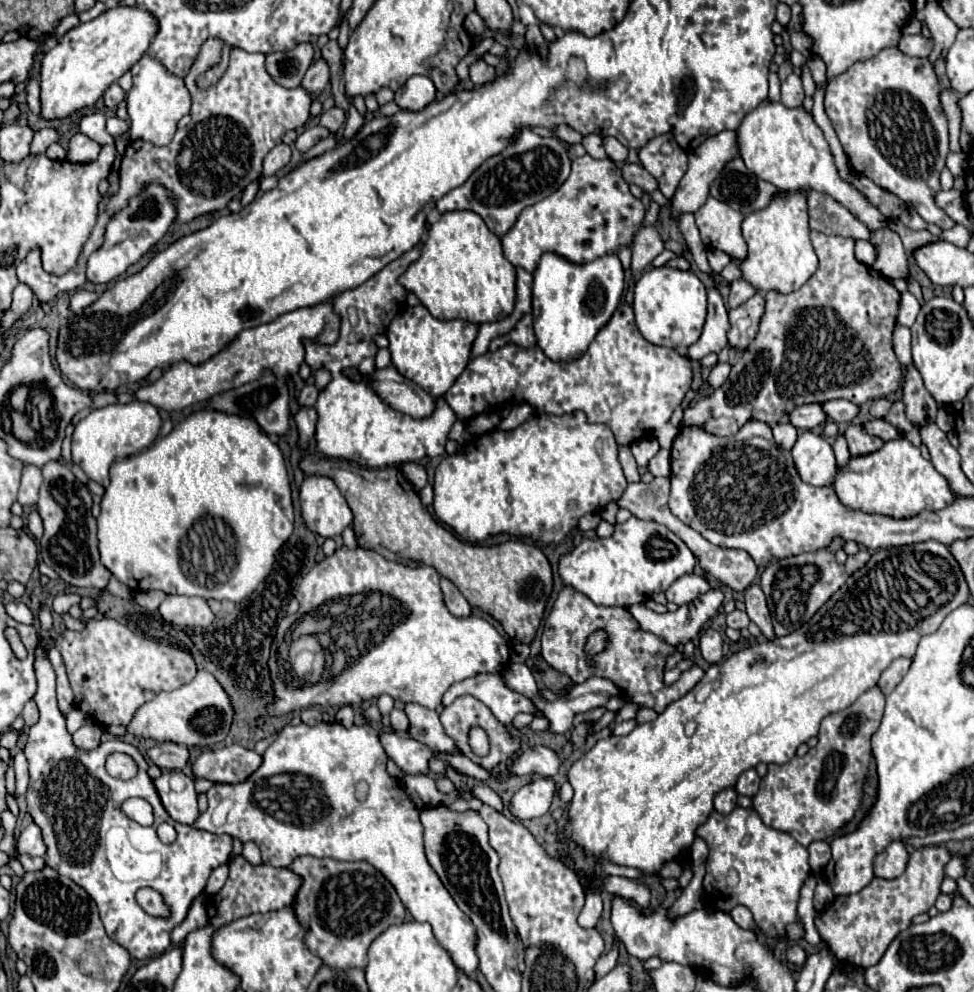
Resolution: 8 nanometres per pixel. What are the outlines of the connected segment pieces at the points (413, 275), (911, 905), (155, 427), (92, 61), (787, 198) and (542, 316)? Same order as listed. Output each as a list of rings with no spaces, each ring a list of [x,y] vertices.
[[[449,211],[431,225],[427,239],[423,241],[421,257],[409,265],[409,269],[399,277],[399,283],[417,295],[417,299],[429,309],[437,319],[463,319],[475,325],[487,321],[505,319],[515,305],[515,267],[505,259],[501,249],[501,239],[493,235],[485,221],[473,211]]]
[[[921,847],[909,855],[909,863],[903,875],[897,879],[873,879],[863,891],[855,895],[837,897],[835,903],[815,915],[815,927],[821,939],[831,947],[831,953],[849,965],[861,965],[863,969],[877,965],[879,957],[887,951],[889,943],[899,935],[903,925],[911,925],[911,919],[919,913],[927,913],[935,903],[939,885],[943,881],[943,867],[951,859],[945,847]]]
[[[131,401],[127,405],[107,405],[101,409],[93,409],[85,419],[81,419],[73,431],[73,463],[81,465],[89,479],[101,483],[103,487],[109,485],[109,467],[117,459],[131,457],[143,449],[147,449],[161,427],[161,415],[157,407],[151,403]]]
[[[117,5],[97,19],[79,23],[67,31],[59,43],[45,53],[41,63],[41,117],[63,119],[77,109],[91,107],[111,83],[147,53],[157,31],[159,23],[155,17],[137,5]]]
[[[797,189],[797,191],[787,191],[781,195],[775,195],[773,201],[759,211],[753,211],[745,217],[743,221],[743,237],[747,241],[749,247],[749,257],[745,263],[741,263],[741,271],[743,271],[743,279],[747,279],[751,285],[755,285],[761,291],[781,291],[781,293],[791,293],[795,289],[799,289],[817,269],[817,255],[811,247],[809,241],[809,213],[807,213],[807,193],[805,189]]]
[[[547,251],[541,255],[533,277],[533,327],[537,345],[555,361],[575,359],[589,347],[595,333],[619,307],[625,289],[625,271],[615,253],[577,265]]]

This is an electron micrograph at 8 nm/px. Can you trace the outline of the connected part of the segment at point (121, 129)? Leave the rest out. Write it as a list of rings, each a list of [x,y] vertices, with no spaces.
[[[109,117],[107,119],[107,131],[115,137],[115,145],[117,145],[117,161],[115,161],[115,169],[119,167],[119,161],[121,161],[121,155],[123,155],[123,151],[125,151],[125,145],[127,145],[127,141],[123,139],[123,133],[129,129],[129,125],[127,125],[127,121],[123,121],[123,119],[119,119],[119,117]]]

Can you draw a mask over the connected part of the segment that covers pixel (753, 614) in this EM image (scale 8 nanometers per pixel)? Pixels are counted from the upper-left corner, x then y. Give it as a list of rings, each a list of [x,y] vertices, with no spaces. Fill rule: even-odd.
[[[753,583],[745,589],[745,605],[747,605],[749,619],[759,625],[759,629],[763,631],[763,635],[767,639],[773,639],[775,633],[773,633],[773,625],[771,625],[771,615],[769,615],[767,603],[765,603],[765,593],[757,583]]]

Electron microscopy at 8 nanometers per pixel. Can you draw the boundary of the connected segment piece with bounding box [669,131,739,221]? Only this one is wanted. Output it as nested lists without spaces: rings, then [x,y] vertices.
[[[721,131],[717,133],[715,137],[709,137],[703,145],[699,145],[695,151],[689,153],[689,169],[685,173],[685,177],[681,179],[673,199],[671,199],[671,205],[669,205],[669,211],[671,211],[671,217],[675,221],[679,221],[681,215],[685,213],[695,213],[703,201],[707,201],[709,197],[709,185],[713,183],[713,179],[721,173],[721,169],[725,167],[725,163],[733,157],[737,157],[739,151],[737,151],[737,141],[735,141],[735,131]]]

